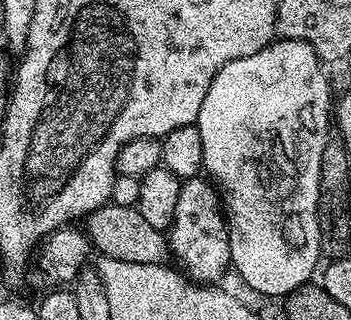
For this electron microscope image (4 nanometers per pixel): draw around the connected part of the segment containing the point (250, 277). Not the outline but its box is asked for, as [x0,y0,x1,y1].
[196,39,332,299]

